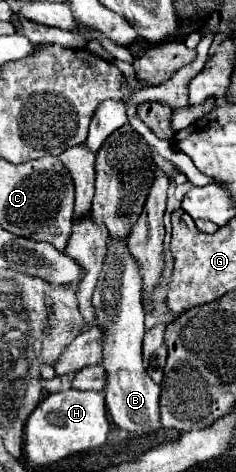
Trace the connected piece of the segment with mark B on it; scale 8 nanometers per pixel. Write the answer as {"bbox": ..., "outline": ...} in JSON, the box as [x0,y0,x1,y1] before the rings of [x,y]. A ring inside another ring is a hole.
{"bbox":[92,242,160,436],"outline":[[[108,242],[104,268],[92,296],[98,326],[104,328],[104,360],[102,366],[108,374],[104,388],[106,406],[112,422],[134,434],[148,436],[160,430],[160,386],[152,382],[142,364],[142,336],[144,336],[144,308],[142,308],[142,278],[126,242]]]}

